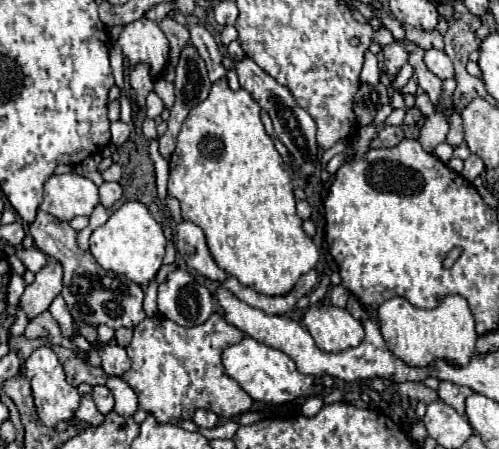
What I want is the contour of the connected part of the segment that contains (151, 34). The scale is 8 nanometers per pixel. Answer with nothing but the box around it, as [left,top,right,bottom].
[118,17,168,79]

